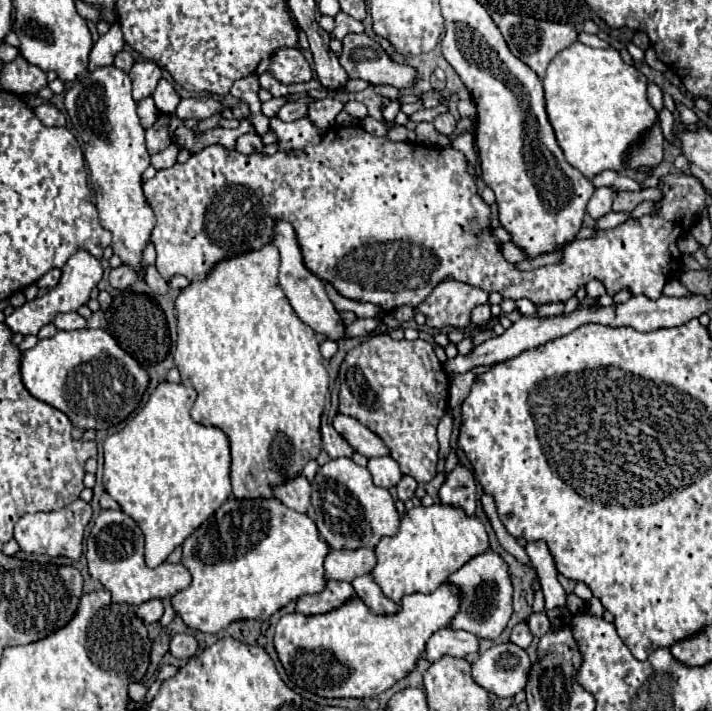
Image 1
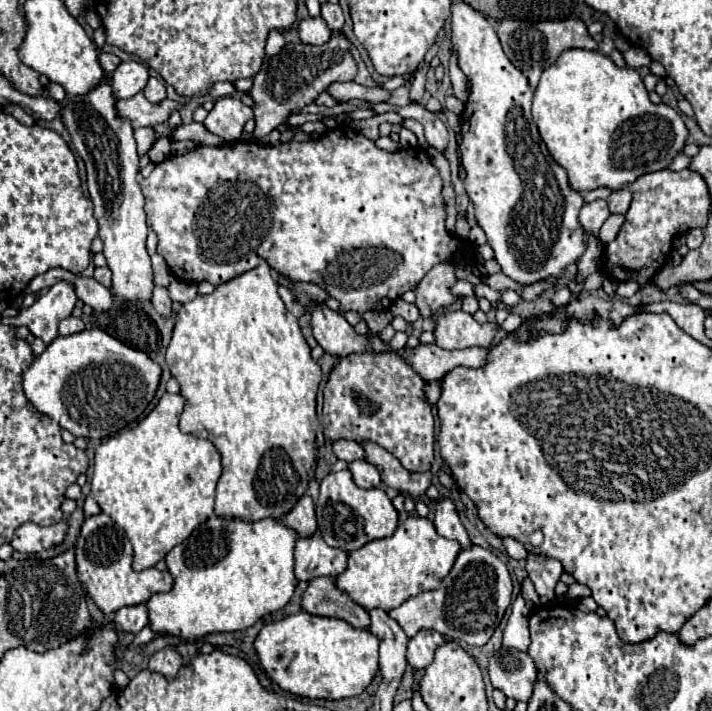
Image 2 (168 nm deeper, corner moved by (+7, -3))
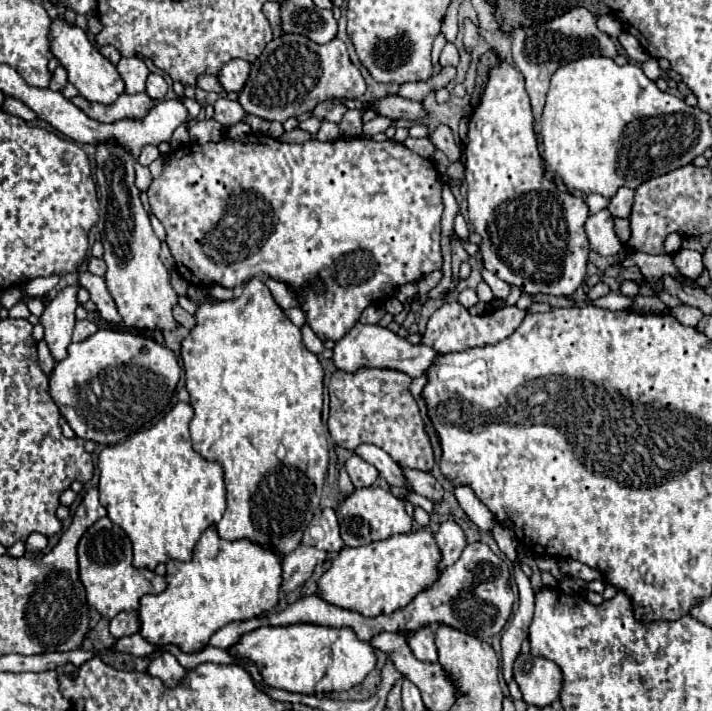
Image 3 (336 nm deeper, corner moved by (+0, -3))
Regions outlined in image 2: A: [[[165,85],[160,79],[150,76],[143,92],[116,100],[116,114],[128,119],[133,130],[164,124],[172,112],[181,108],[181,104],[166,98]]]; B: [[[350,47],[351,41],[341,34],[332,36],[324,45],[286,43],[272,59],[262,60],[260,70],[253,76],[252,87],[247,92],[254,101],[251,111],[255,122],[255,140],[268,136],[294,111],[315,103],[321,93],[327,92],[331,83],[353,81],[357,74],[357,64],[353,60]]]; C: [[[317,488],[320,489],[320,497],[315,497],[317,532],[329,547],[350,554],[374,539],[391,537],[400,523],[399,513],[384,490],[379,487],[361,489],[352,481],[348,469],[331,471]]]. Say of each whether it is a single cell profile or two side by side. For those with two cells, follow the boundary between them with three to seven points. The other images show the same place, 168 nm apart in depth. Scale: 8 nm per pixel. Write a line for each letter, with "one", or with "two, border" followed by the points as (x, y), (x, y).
A: two, border (143, 91), (143, 94), (152, 102), (167, 98)
B: one
C: one

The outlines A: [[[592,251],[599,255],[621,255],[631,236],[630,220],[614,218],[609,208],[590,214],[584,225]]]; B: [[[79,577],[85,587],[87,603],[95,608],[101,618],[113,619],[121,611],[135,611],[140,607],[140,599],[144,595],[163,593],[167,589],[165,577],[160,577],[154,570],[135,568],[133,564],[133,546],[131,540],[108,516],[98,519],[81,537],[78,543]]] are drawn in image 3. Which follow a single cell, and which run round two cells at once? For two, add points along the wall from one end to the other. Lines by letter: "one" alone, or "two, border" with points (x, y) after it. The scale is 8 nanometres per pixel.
A: two, border (614, 218), (614, 234), (624, 245)
B: one

